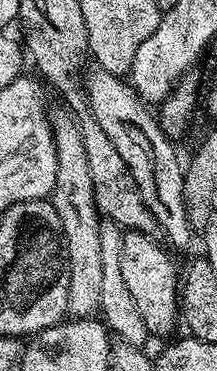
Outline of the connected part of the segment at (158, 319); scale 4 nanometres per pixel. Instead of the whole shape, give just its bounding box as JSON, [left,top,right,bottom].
[122,230,181,336]

